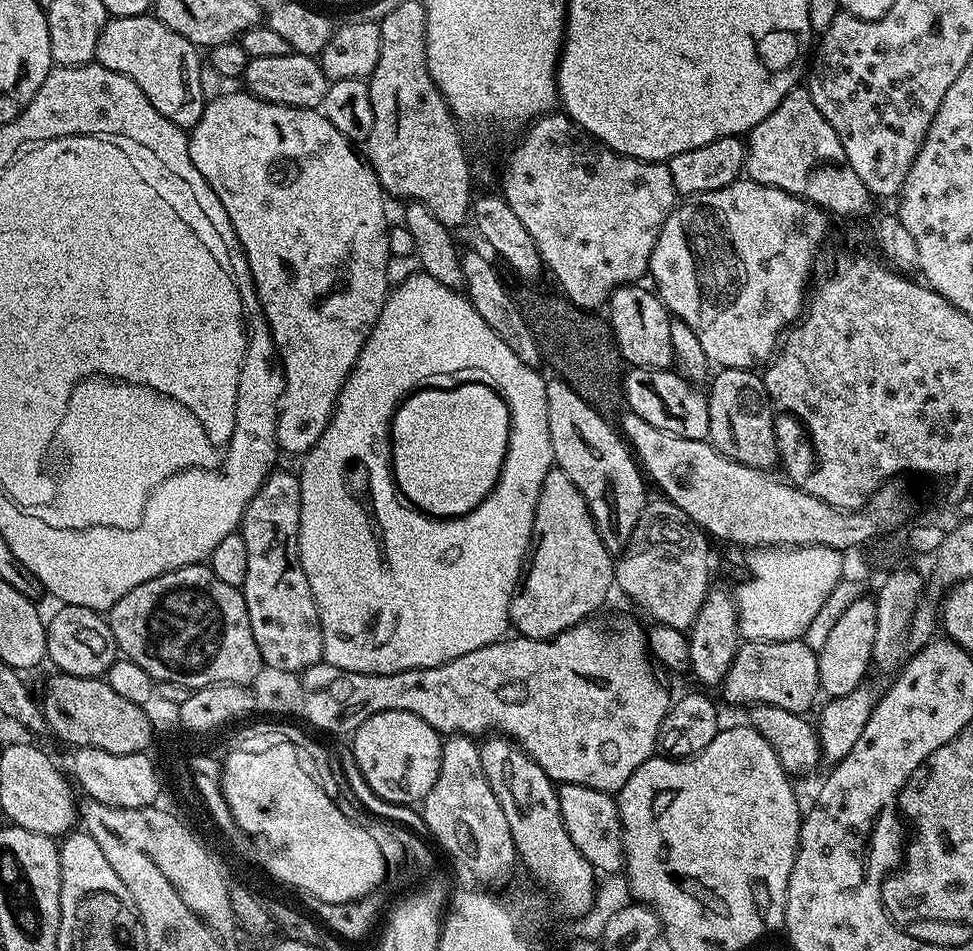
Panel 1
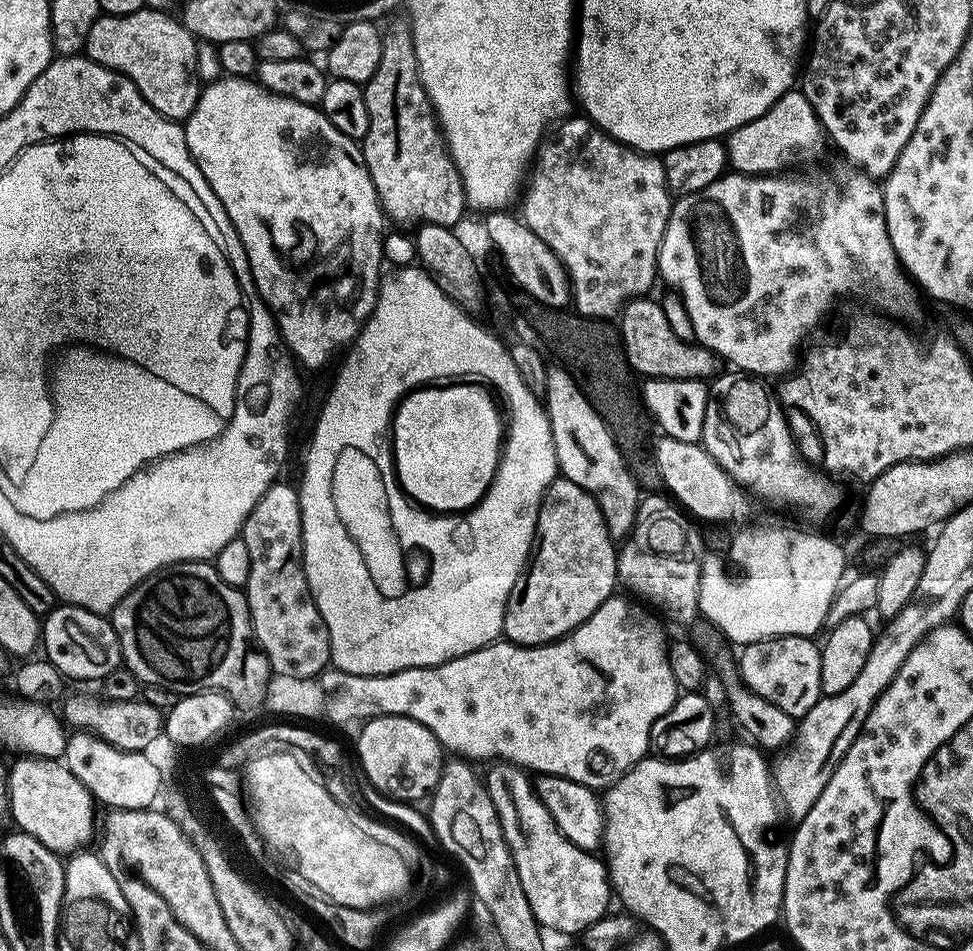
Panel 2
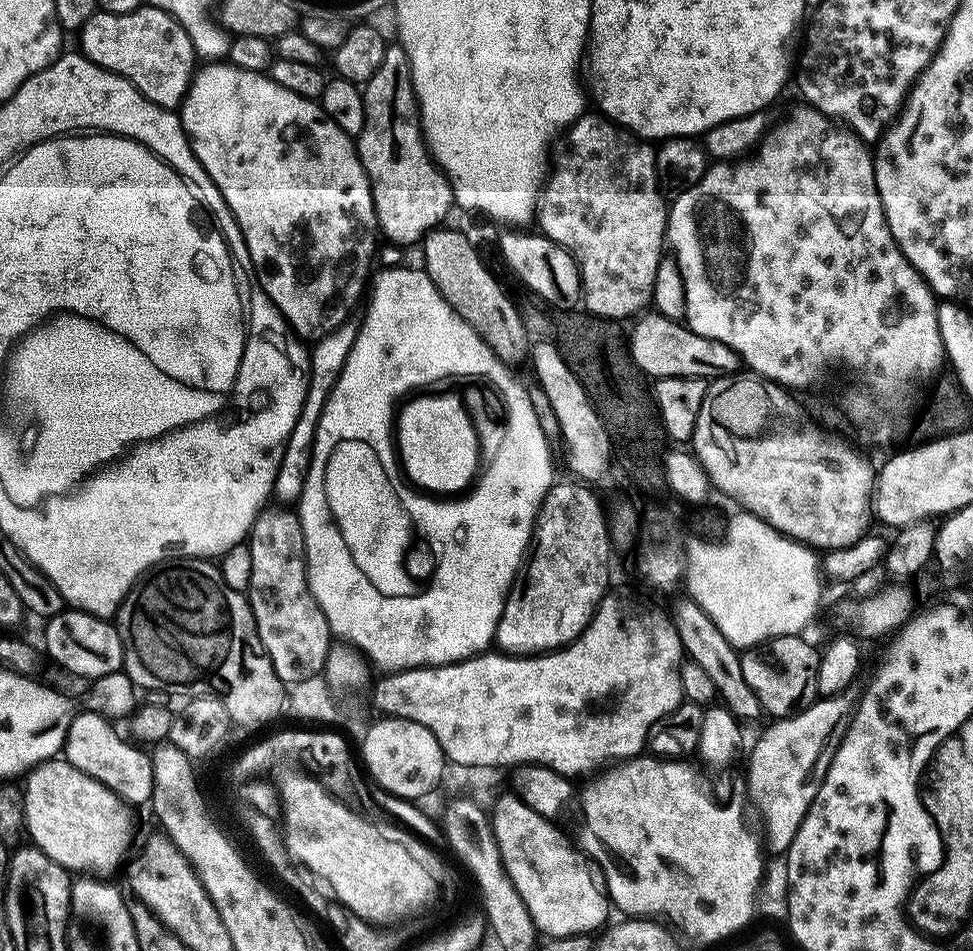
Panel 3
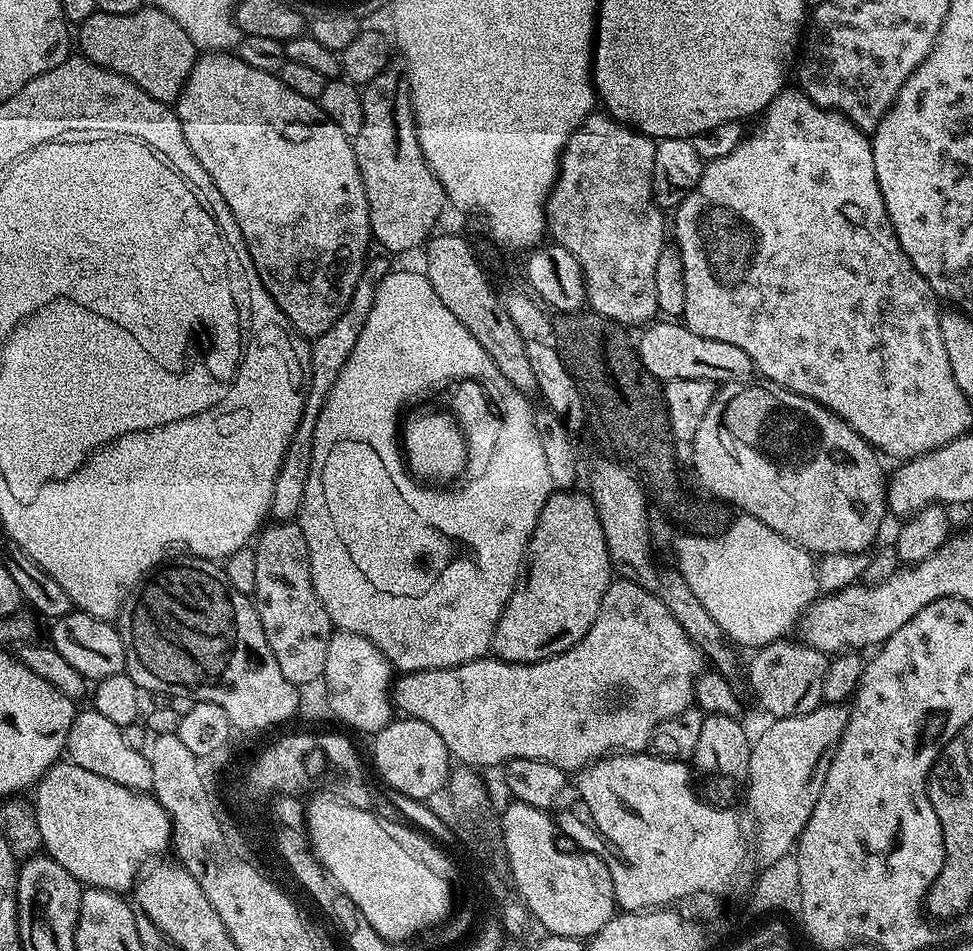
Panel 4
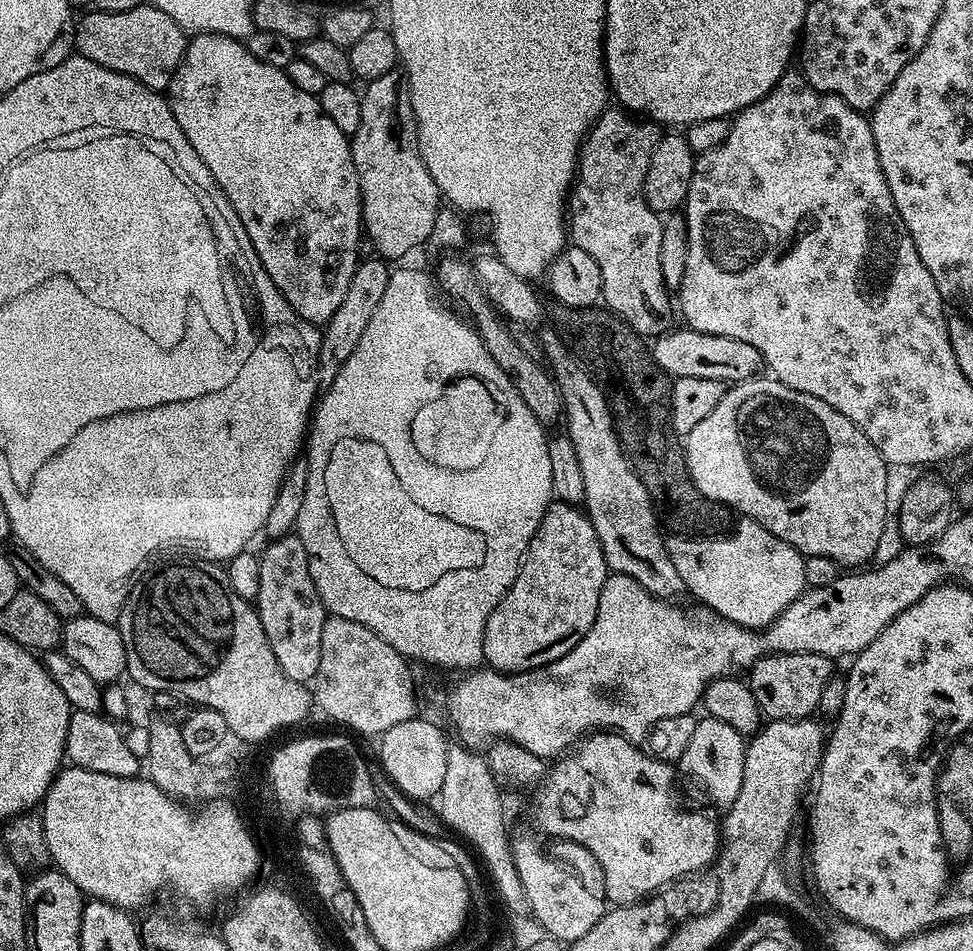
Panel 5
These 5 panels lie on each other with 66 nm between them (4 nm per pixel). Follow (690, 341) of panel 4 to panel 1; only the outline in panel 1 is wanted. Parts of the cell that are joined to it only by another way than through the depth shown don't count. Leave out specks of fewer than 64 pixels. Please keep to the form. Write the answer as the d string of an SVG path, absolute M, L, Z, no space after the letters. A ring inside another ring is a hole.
M626 284L622 288L617 288L606 305L606 311L608 311L606 316L612 325L612 335L616 338L616 345L620 347L620 359L625 365L633 368L671 369L676 359L670 344L670 326L674 323L673 317L655 291L647 292L646 289L640 287L644 286Z

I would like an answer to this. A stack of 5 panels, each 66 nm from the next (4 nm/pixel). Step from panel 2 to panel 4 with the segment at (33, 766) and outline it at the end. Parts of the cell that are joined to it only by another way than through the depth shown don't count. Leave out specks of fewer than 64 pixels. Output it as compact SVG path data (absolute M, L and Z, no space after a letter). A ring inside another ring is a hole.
M71 762L53 764L40 777L35 792L36 822L42 834L43 851L89 888L127 893L145 863L144 852L158 851L160 844L167 845L172 835L167 810L151 795L118 786Z

